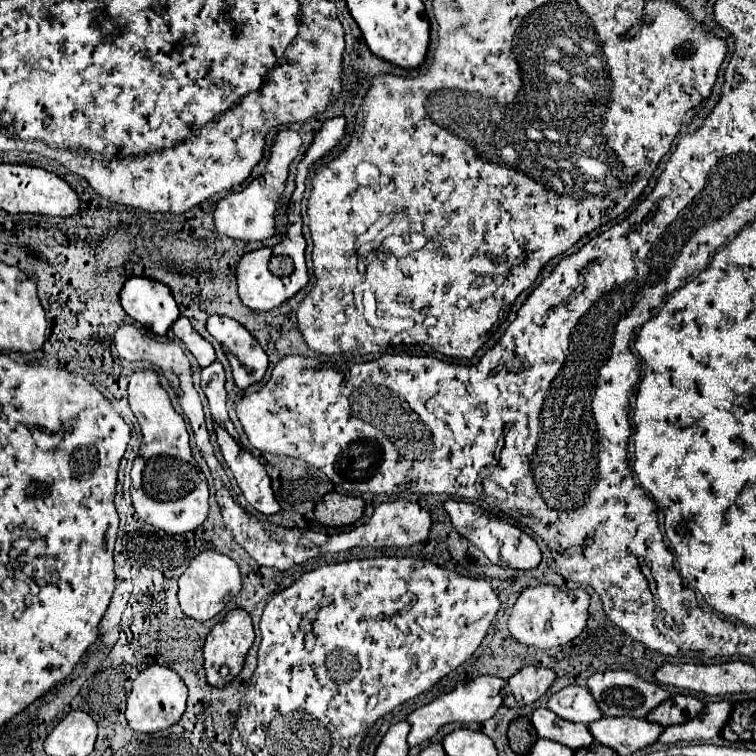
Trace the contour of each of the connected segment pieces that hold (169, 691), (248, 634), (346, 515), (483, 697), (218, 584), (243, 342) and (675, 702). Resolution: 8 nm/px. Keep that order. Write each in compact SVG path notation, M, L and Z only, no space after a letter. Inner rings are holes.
M151 665L143 673L139 673L139 677L133 681L133 689L127 699L125 717L133 731L155 733L175 725L185 711L185 703L187 703L187 687L183 679L169 667Z
M233 609L225 615L225 619L221 623L217 623L211 633L207 635L207 641L205 641L205 649L203 649L203 655L205 655L205 673L207 673L207 683L211 687L225 687L233 681L233 677L237 677L243 669L243 663L245 663L245 655L249 651L249 647L253 645L255 641L255 633L253 633L253 625L251 625L251 617L245 609ZM221 665L227 665L229 667L229 675L223 679L219 677L219 667Z
M327 493L315 505L315 519L325 527L353 525L363 515L363 499Z
M481 675L481 677L475 677L467 683L457 683L453 691L433 699L431 703L415 709L409 717L407 717L407 723L411 725L411 731L407 735L407 743L411 747L427 741L429 737L433 737L439 727L447 725L447 723L483 723L487 721L489 717L495 715L495 711L501 707L503 703L503 697L501 697L501 689L505 687L507 681L503 681L501 677L493 677L493 675Z
M203 551L191 561L191 565L179 577L179 603L187 617L195 621L209 621L225 609L225 603L231 597L235 597L241 591L241 587L241 571L231 557L217 551Z
M211 315L207 331L221 343L239 389L247 389L263 379L267 371L267 355L241 323L223 315Z
M675 695L665 699L661 705L657 705L657 709L653 709L647 715L647 721L659 723L661 727L669 727L693 719L701 709L703 709L703 701L699 701L697 697Z

